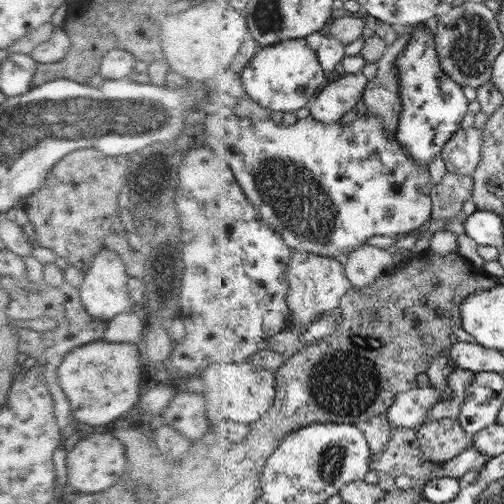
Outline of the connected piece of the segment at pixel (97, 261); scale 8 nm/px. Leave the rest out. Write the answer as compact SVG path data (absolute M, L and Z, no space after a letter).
M102 249L94 256L90 269L85 272L84 280L80 284L79 296L85 310L93 317L109 321L118 314L133 312L134 303L129 298L127 268L120 254L110 249Z

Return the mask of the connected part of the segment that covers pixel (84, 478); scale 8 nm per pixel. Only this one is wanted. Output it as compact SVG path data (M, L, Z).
M90 434L80 437L72 450L66 453L68 490L80 493L95 493L106 490L124 478L128 468L125 446L113 434Z

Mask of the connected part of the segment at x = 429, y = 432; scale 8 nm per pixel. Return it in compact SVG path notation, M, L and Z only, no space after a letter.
M444 418L422 425L418 432L422 450L434 462L455 459L472 445L473 435L466 432L458 419Z

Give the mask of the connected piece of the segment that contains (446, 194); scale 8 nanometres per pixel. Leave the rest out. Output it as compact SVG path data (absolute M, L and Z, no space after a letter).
M449 172L443 182L434 187L432 218L453 218L462 215L464 202L472 196L472 184L472 176Z

